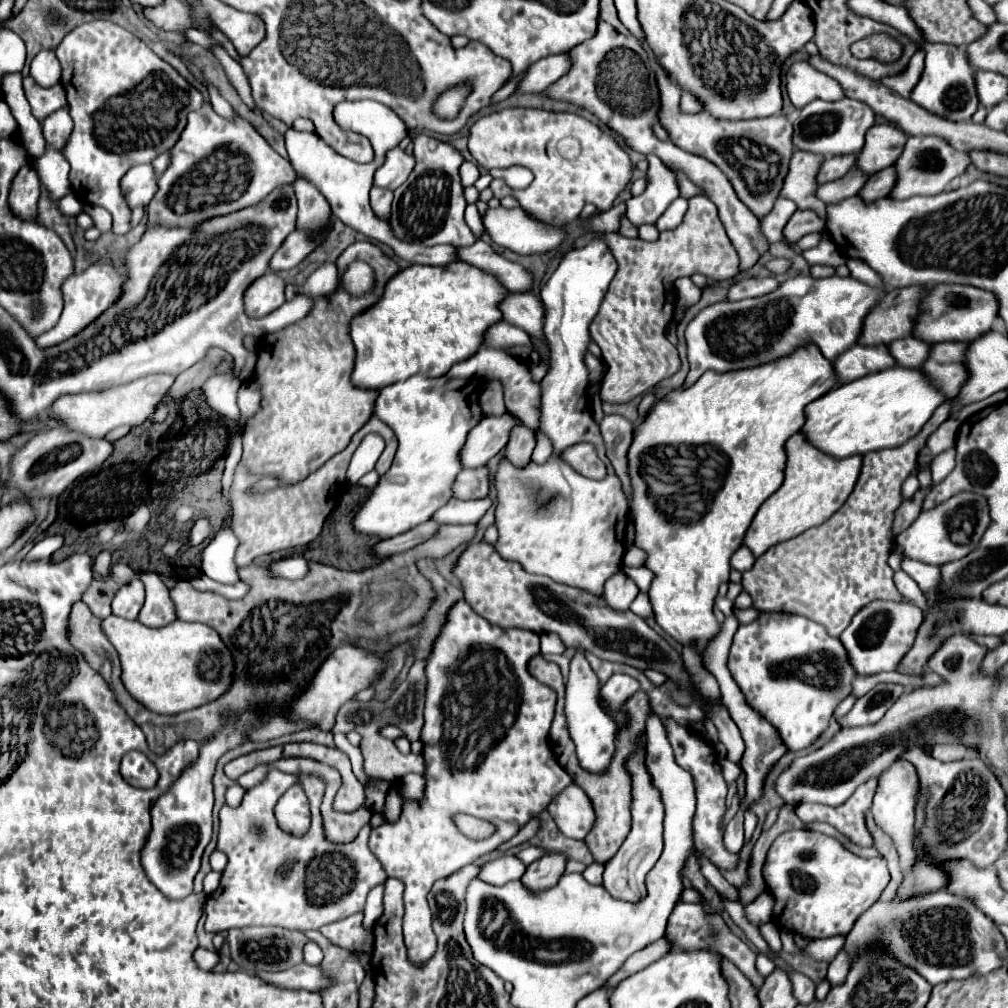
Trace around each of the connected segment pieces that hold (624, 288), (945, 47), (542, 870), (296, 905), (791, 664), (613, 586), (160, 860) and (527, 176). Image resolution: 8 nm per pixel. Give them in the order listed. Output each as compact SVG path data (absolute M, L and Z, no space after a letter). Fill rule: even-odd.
M704 194L690 198L684 222L674 230L660 232L656 242L626 238L618 232L586 232L574 242L574 248L596 238L606 242L618 262L616 276L606 292L606 302L602 302L600 312L590 324L590 338L600 346L606 364L604 384L614 384L614 388L600 388L600 398L604 402L628 402L680 368L678 350L666 338L666 326L674 316L674 280L698 272L714 282L728 280L738 274L740 260L722 228L714 202Z
M930 44L926 50L924 74L920 82L914 86L910 100L914 100L918 106L926 108L928 112L934 112L936 116L944 116L946 120L954 120L954 122L970 120L978 108L978 96L966 52L950 44Z
M550 852L540 860L536 860L534 864L530 864L520 880L530 892L540 892L540 890L544 892L556 886L556 882L564 874L564 868L566 868L566 856Z
M268 770L268 776L246 790L238 808L222 806L218 850L228 856L228 866L216 892L206 898L206 930L224 932L246 926L282 926L288 930L310 930L342 920L364 908L372 888L386 882L386 872L368 848L370 826L364 826L350 844L330 844L322 834L320 802L324 784L318 776L294 776L280 770ZM294 784L302 784L310 800L312 826L302 838L292 838L276 826L274 806L278 798ZM314 858L314 884L312 884ZM330 866L330 870L320 868Z
M762 612L746 628L738 628L730 648L728 668L744 692L746 702L780 732L780 738L786 742L788 750L808 748L828 728L828 720L832 718L840 700L850 694L850 684L856 678L842 642L832 638L822 624L802 616L778 612Z
M620 570L618 574L614 574L608 582L606 582L606 590L604 590L604 600L610 608L618 610L618 612L626 612L632 604L632 600L636 598L638 588L636 584L624 576L624 572Z
M242 712L242 716L234 716L224 732L200 744L200 756L196 764L182 772L182 776L174 782L170 792L160 796L152 806L152 830L142 852L142 866L150 882L164 892L172 900L180 900L192 892L192 880L200 868L200 858L206 844L212 838L212 774L218 758L242 744L242 730L252 724L258 716L254 712Z
M512 166L507 169L492 169L490 175L493 178L501 178L512 189L524 189L530 185L533 180L532 172L522 166Z

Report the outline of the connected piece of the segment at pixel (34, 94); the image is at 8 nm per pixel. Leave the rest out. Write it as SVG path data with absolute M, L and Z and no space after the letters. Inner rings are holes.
M26 76L24 92L26 92L26 100L32 106L32 114L38 122L42 122L48 114L56 112L58 108L66 106L66 94L60 84L56 84L52 88L40 88L30 76Z

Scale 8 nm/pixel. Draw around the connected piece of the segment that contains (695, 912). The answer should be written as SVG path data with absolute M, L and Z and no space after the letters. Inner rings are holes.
M678 902L674 906L674 912L670 914L670 920L668 920L668 926L666 926L666 940L670 940L670 952L674 952L674 950L684 950L684 952L688 952L688 950L718 950L722 956L730 958L752 980L752 984L756 988L760 988L760 984L764 980L754 968L756 952L746 942L742 942L738 936L734 936L728 930L728 926L724 924L720 914L714 914L714 916L702 914L700 904Z

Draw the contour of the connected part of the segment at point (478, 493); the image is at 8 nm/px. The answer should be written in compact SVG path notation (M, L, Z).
M488 468L476 470L462 470L458 480L454 480L454 498L470 500L470 498L484 498L490 488L490 472Z

